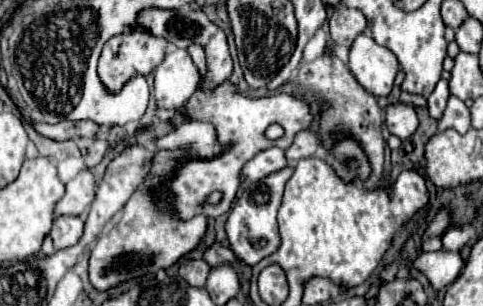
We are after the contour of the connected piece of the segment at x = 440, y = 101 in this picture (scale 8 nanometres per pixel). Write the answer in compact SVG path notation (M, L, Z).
M440 80L434 88L434 92L428 96L428 112L432 118L440 118L444 108L446 108L446 100L448 100L450 92L448 92L448 82L446 80Z

